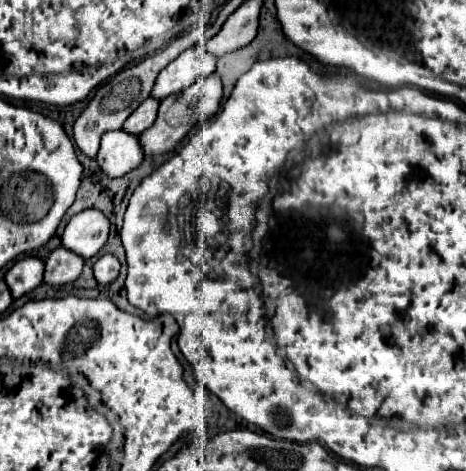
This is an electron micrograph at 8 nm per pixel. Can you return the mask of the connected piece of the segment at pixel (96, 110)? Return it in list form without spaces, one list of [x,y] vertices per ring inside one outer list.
[[[185,33],[181,37],[177,37],[173,43],[169,43],[163,51],[155,53],[153,57],[147,57],[143,59],[141,63],[137,65],[131,65],[131,67],[125,67],[121,69],[115,77],[111,77],[107,83],[103,83],[95,97],[91,99],[91,103],[87,105],[87,109],[79,115],[79,119],[75,121],[73,125],[73,137],[75,137],[75,143],[77,147],[87,155],[87,157],[95,157],[97,151],[99,151],[99,139],[105,131],[113,131],[113,129],[121,129],[125,119],[151,95],[151,89],[153,89],[153,83],[155,83],[155,77],[159,75],[159,71],[163,67],[167,67],[181,51],[185,51],[187,47],[191,47],[193,43],[197,43],[195,35],[193,33]]]

